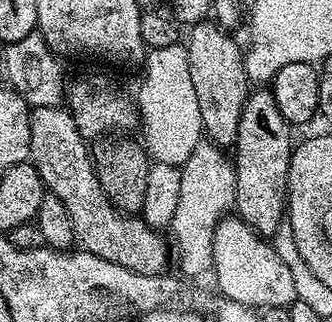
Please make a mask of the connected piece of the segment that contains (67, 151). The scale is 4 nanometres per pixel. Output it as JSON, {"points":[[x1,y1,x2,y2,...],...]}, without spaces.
{"points":[[61,105,54,107,36,107,30,112,30,156,36,172,40,172,40,180,47,191,60,196,60,204,68,208,68,216,72,220,72,228,77,245,81,249,100,256,100,260,112,260,112,264,120,264,120,268,128,268,132,272,140,272,140,276,156,276,167,273,172,262,172,250,162,239,163,231,154,229,141,216,123,214,108,200,104,188,100,188,100,180,94,171,94,160,87,139,76,128,69,109]]}

